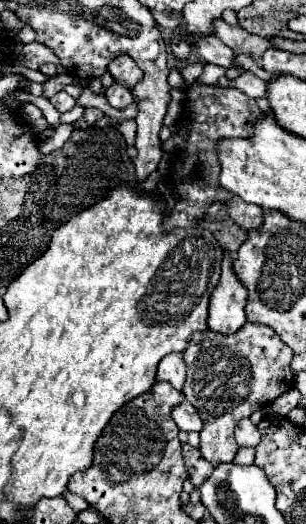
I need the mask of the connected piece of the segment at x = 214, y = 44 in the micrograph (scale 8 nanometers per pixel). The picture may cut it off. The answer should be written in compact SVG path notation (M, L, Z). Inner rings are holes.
M215 35L199 37L197 43L193 43L193 45L205 63L213 63L213 65L221 65L221 67L233 67L235 65L233 63L235 53L231 51L231 47L221 43Z

